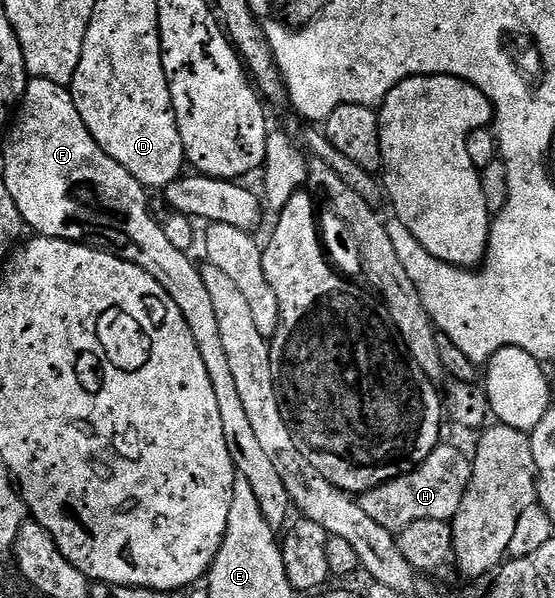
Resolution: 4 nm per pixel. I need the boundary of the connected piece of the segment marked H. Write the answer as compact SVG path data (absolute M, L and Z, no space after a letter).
M438 444L431 455L427 455L427 459L423 459L423 463L409 473L393 477L360 494L363 511L367 511L375 523L390 531L399 531L407 523L415 523L419 519L452 522L459 511L459 503L463 503L473 467L468 456L464 457L455 446L445 444Z

